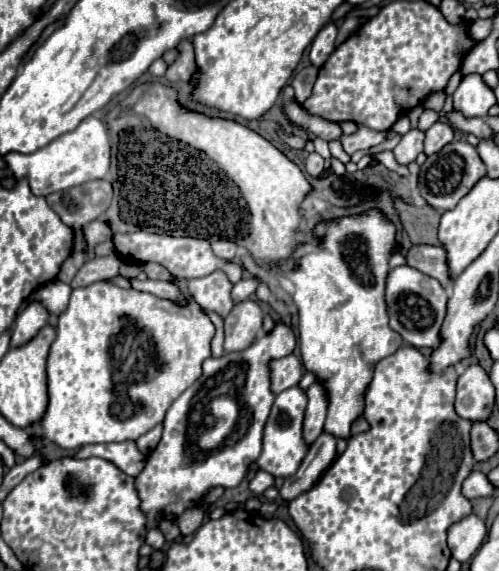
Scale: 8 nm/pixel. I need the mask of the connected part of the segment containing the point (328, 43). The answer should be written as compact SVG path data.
M326 24L318 36L314 38L312 42L312 48L310 48L310 60L316 68L322 68L322 64L328 60L328 56L332 54L334 50L334 40L336 40L336 34L338 34L338 26L336 24Z

